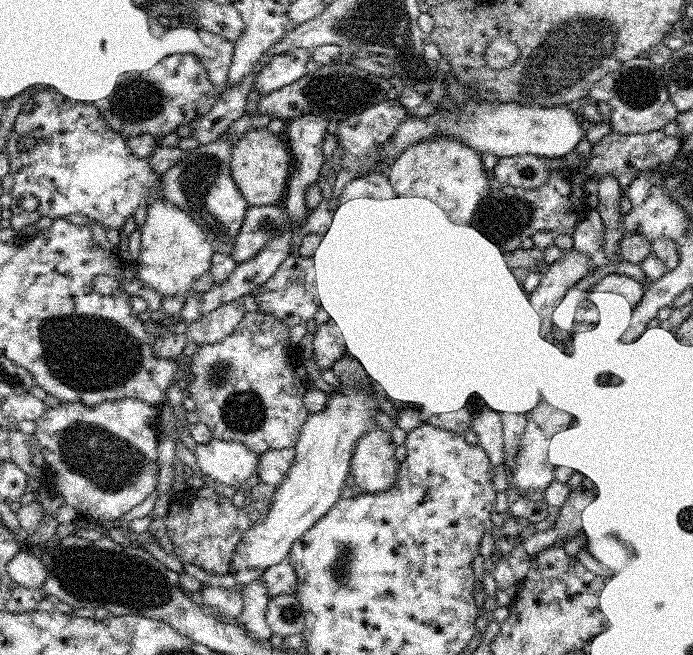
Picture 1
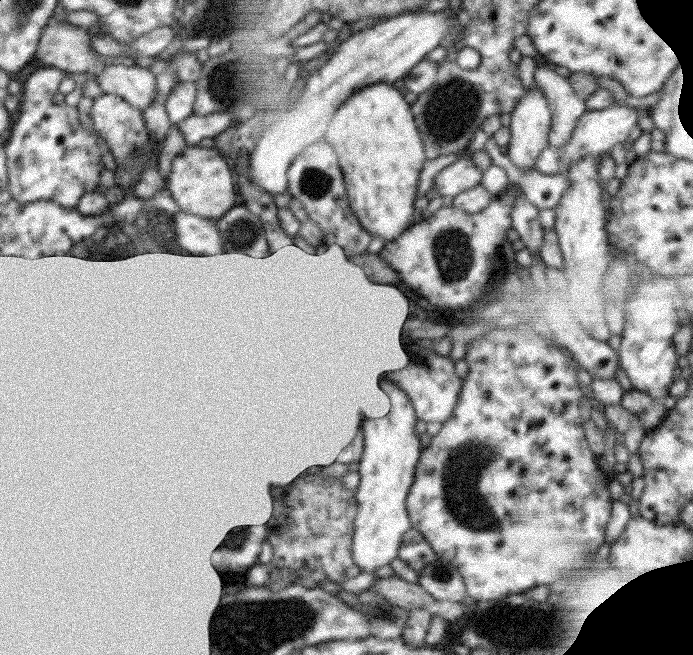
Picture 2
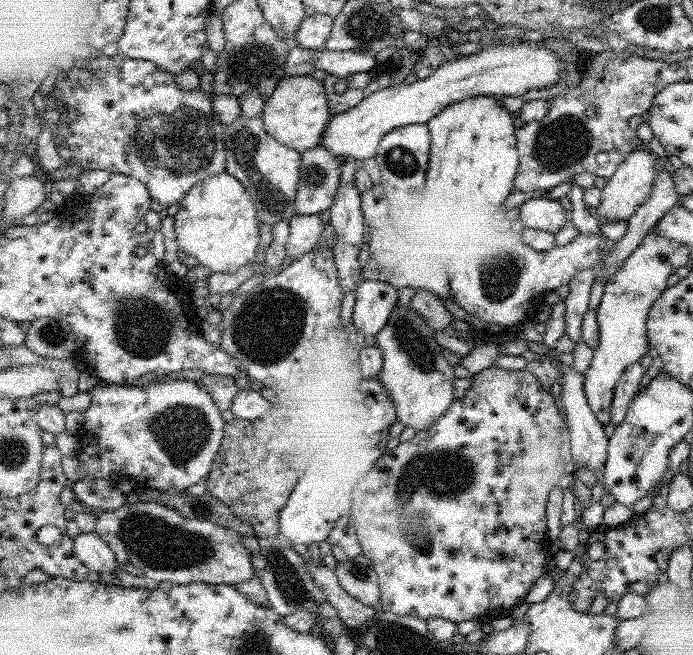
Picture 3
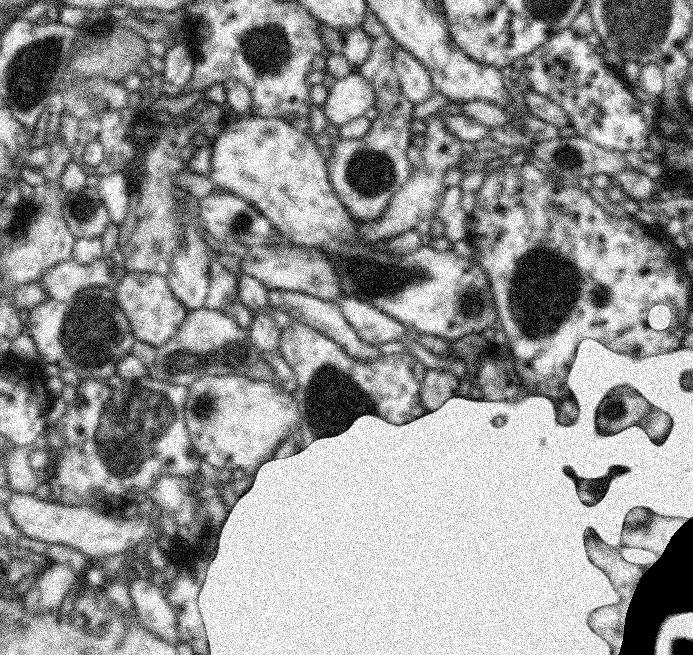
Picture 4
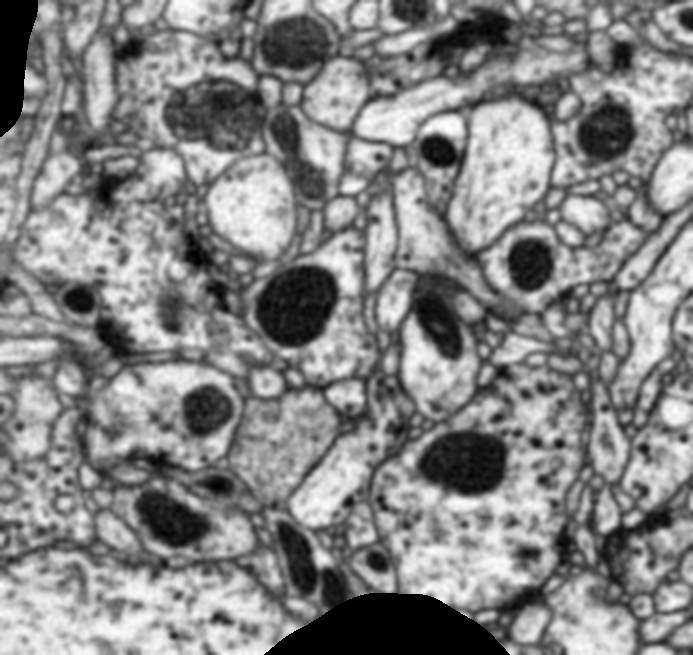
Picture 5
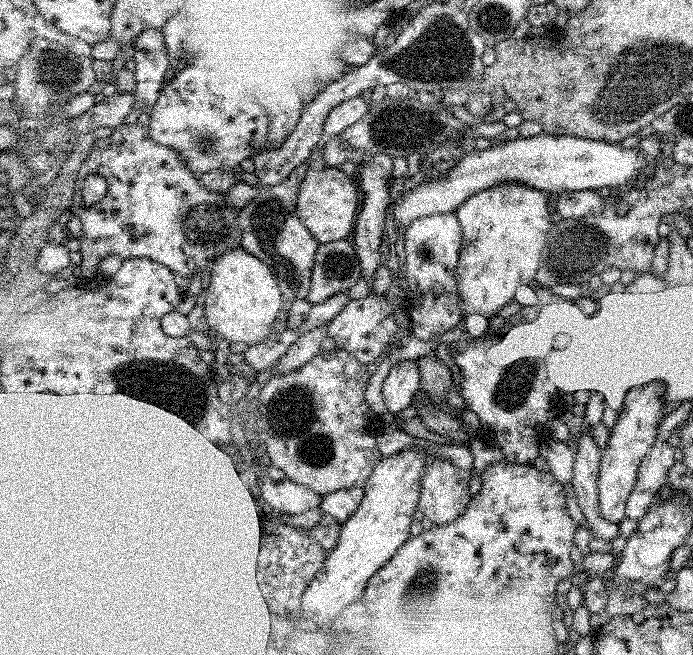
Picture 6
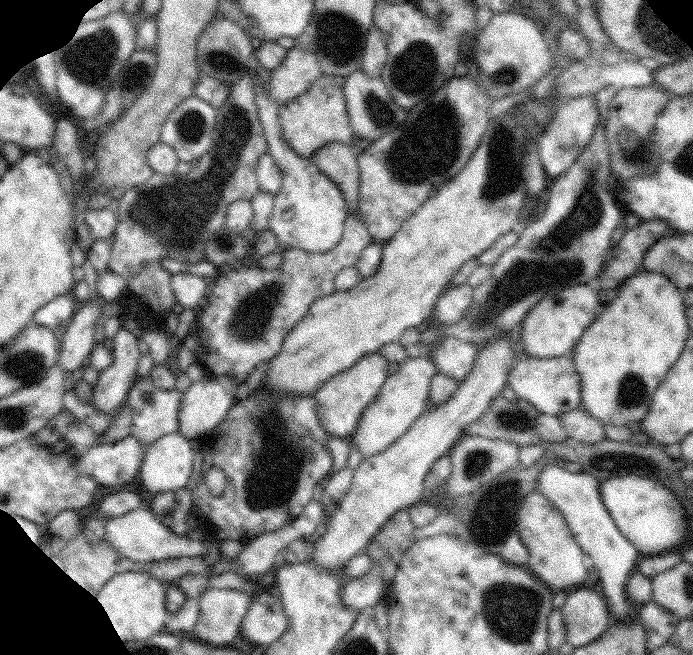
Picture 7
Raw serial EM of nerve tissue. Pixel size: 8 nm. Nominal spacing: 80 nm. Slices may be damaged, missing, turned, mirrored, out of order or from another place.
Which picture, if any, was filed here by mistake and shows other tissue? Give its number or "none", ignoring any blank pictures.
7

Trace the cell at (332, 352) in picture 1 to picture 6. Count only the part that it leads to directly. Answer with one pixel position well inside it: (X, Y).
(402, 385)

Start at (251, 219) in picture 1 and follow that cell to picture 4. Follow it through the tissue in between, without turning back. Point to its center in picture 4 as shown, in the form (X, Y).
(223, 294)

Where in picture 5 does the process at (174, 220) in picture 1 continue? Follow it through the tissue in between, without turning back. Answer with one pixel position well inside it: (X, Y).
(254, 206)

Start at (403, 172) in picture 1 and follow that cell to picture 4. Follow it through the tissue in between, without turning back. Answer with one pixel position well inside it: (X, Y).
(273, 163)

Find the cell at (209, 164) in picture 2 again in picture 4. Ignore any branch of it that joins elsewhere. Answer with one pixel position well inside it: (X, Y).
(155, 312)

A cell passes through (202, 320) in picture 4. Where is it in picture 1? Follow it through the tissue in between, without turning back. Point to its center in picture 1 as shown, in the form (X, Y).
(202, 185)

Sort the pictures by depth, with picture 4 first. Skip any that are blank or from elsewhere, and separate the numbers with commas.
4, 5, 3, 2, 6, 1

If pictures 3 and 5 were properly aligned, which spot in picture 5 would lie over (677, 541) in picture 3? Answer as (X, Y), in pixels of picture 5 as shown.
(692, 542)

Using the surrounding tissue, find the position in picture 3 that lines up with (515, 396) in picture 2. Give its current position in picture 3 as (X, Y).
(498, 435)

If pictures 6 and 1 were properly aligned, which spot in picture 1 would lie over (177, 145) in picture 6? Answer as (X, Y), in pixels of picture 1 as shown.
(110, 104)

